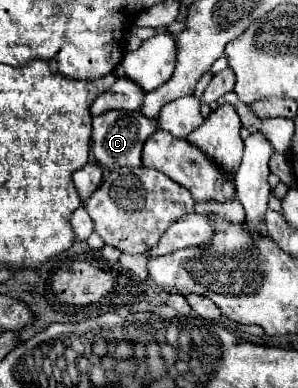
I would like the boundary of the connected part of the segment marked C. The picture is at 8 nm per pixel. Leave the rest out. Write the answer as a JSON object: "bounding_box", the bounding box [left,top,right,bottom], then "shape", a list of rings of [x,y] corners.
{"bounding_box":[92,110,156,168],"shape":[[[112,110],[100,116],[92,118],[92,154],[94,160],[102,166],[102,168],[138,168],[142,166],[140,154],[142,154],[142,146],[146,142],[146,138],[156,130],[156,120],[150,120],[146,116],[142,116],[140,112],[122,112],[122,110]]]}

